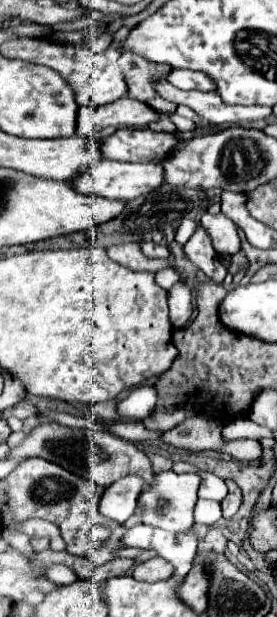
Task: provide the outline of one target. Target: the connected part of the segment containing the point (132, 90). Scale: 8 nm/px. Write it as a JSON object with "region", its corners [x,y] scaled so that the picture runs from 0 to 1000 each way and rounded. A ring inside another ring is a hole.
{"region":[[[448,86],[426,96],[426,105],[455,125],[462,135],[462,157],[498,160],[527,170],[542,170],[556,180],[570,180],[578,186],[628,186],[635,183],[635,170],[614,164],[592,164],[563,154],[563,147],[542,138],[542,128],[578,128],[599,122],[599,115],[614,115],[621,109],[606,105],[556,105],[520,99],[513,92]]]}

